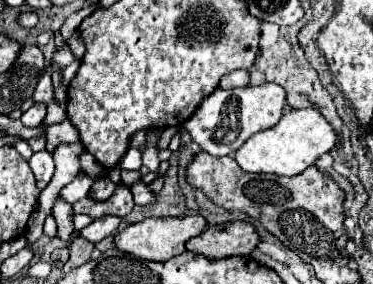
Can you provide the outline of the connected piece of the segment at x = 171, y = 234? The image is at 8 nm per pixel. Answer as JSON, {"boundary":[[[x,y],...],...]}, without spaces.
{"boundary":[[[201,215],[195,217],[161,217],[161,219],[145,219],[139,223],[131,223],[123,231],[115,235],[115,245],[121,251],[127,251],[135,257],[149,259],[149,261],[167,261],[171,257],[177,257],[185,251],[185,243],[191,237],[197,237],[205,231],[207,221]]]}

